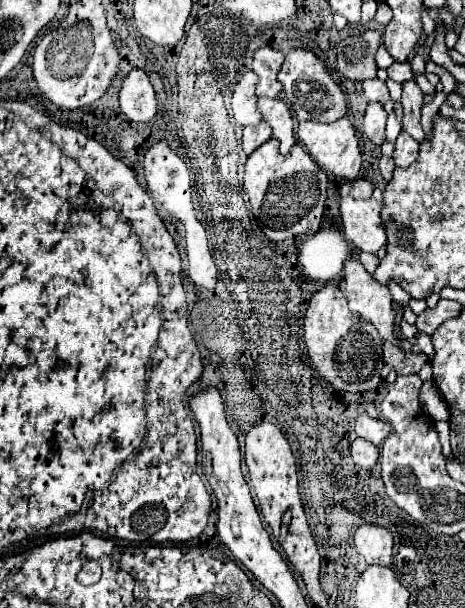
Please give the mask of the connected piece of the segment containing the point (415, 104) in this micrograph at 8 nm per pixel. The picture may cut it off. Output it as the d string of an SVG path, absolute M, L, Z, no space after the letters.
M415 81L403 83L401 105L403 105L403 129L411 137L415 137L417 141L423 141L425 133L423 133L423 127L419 123L421 107L423 107L423 91L419 89L419 85Z

